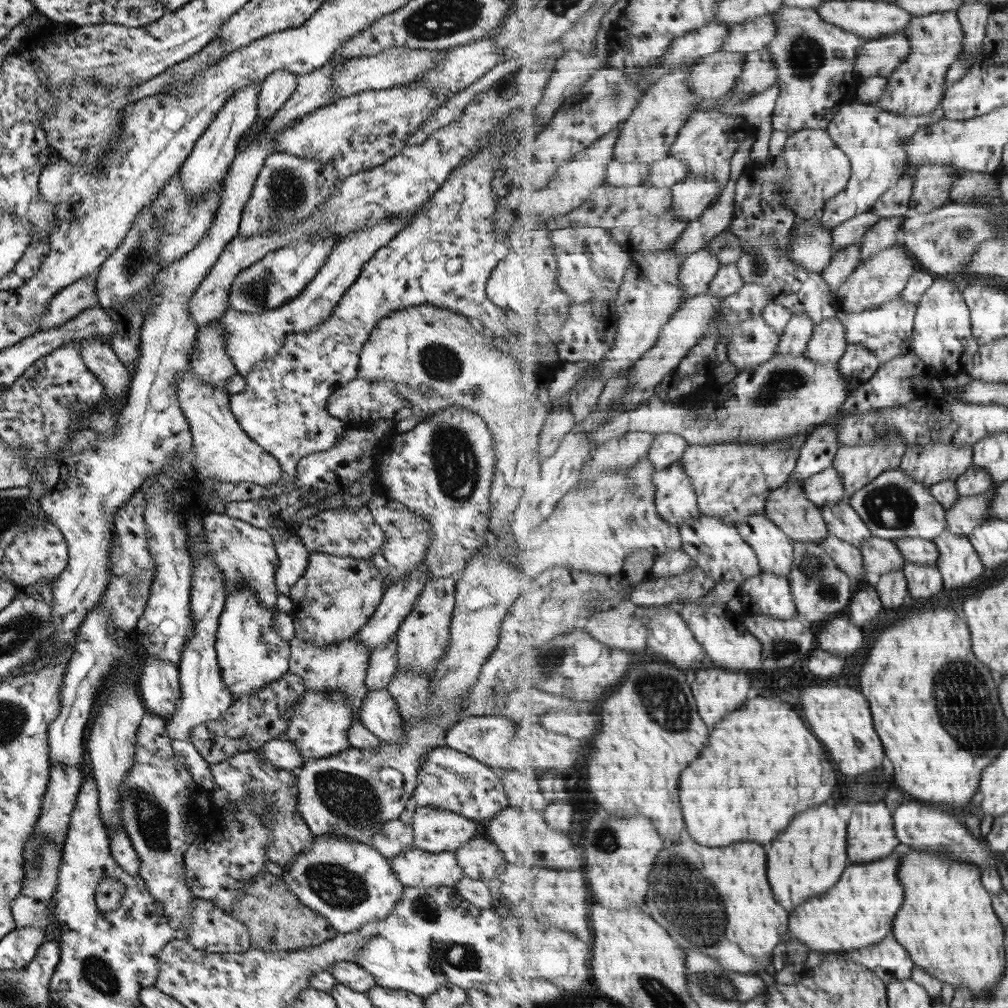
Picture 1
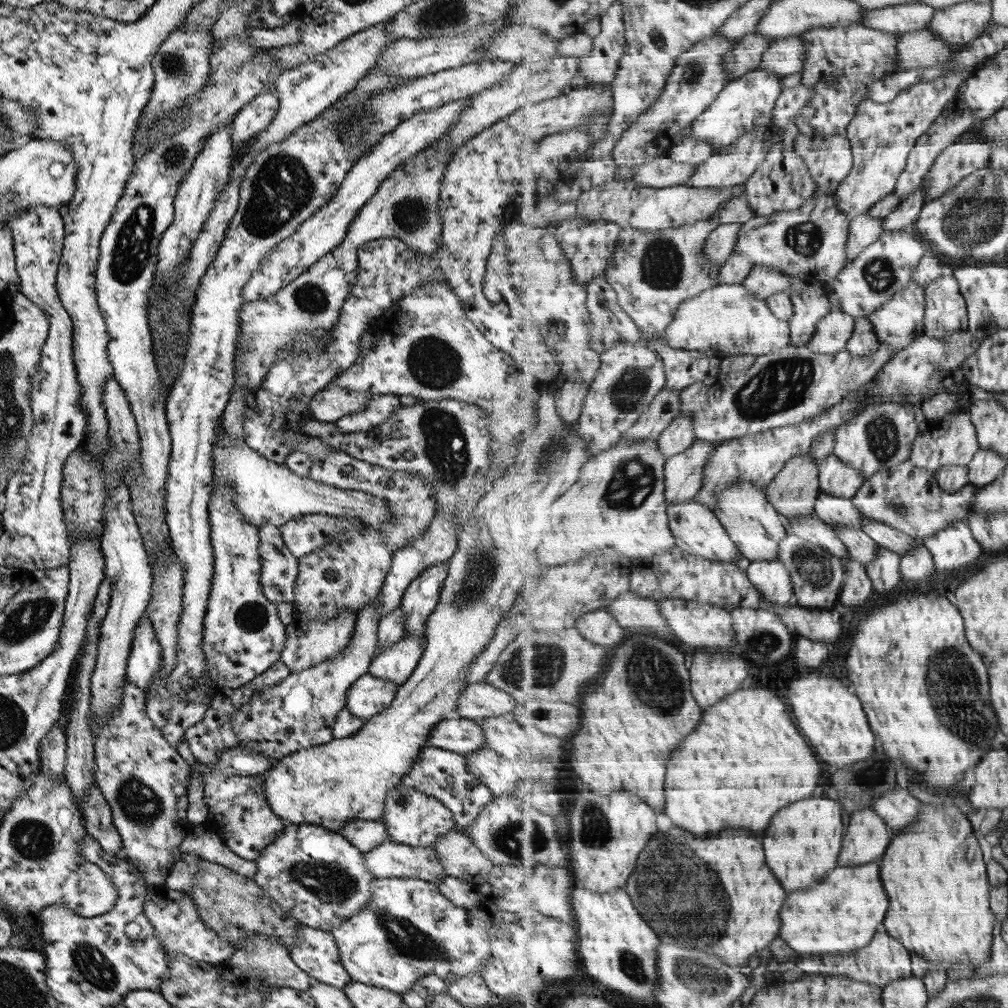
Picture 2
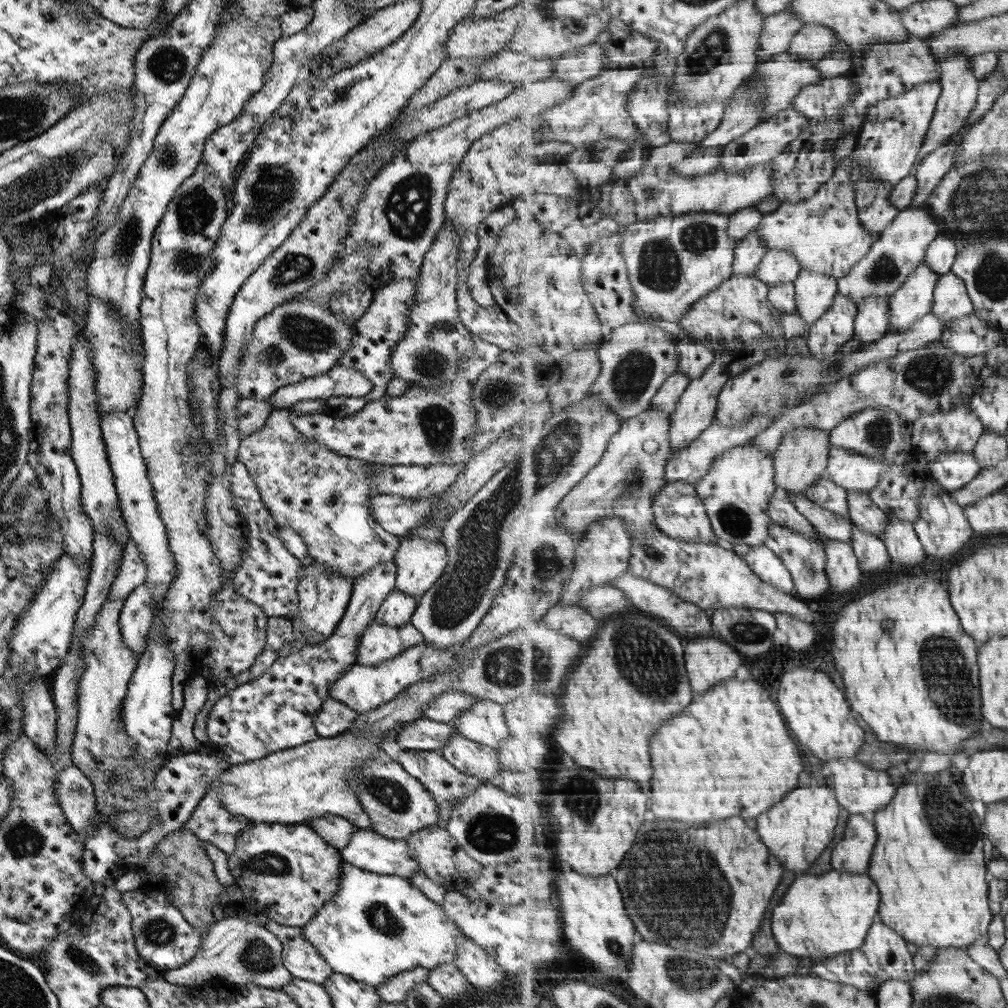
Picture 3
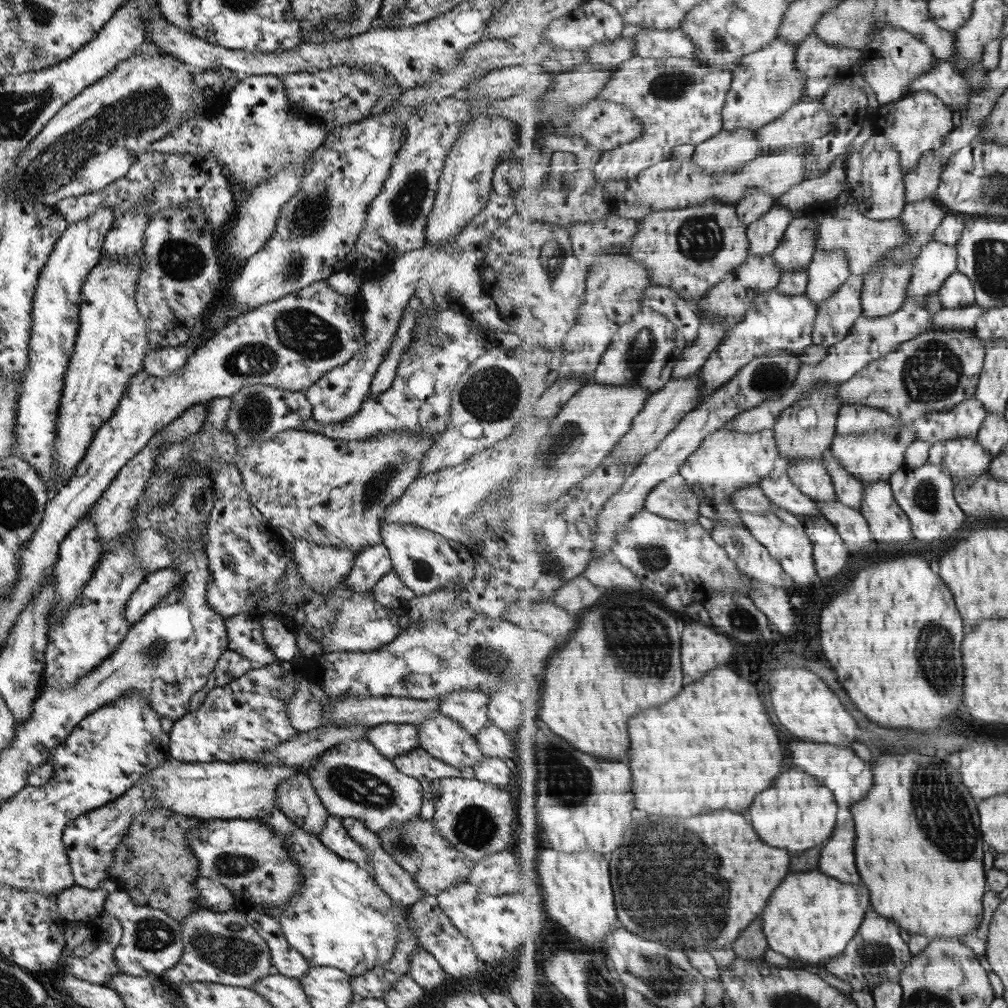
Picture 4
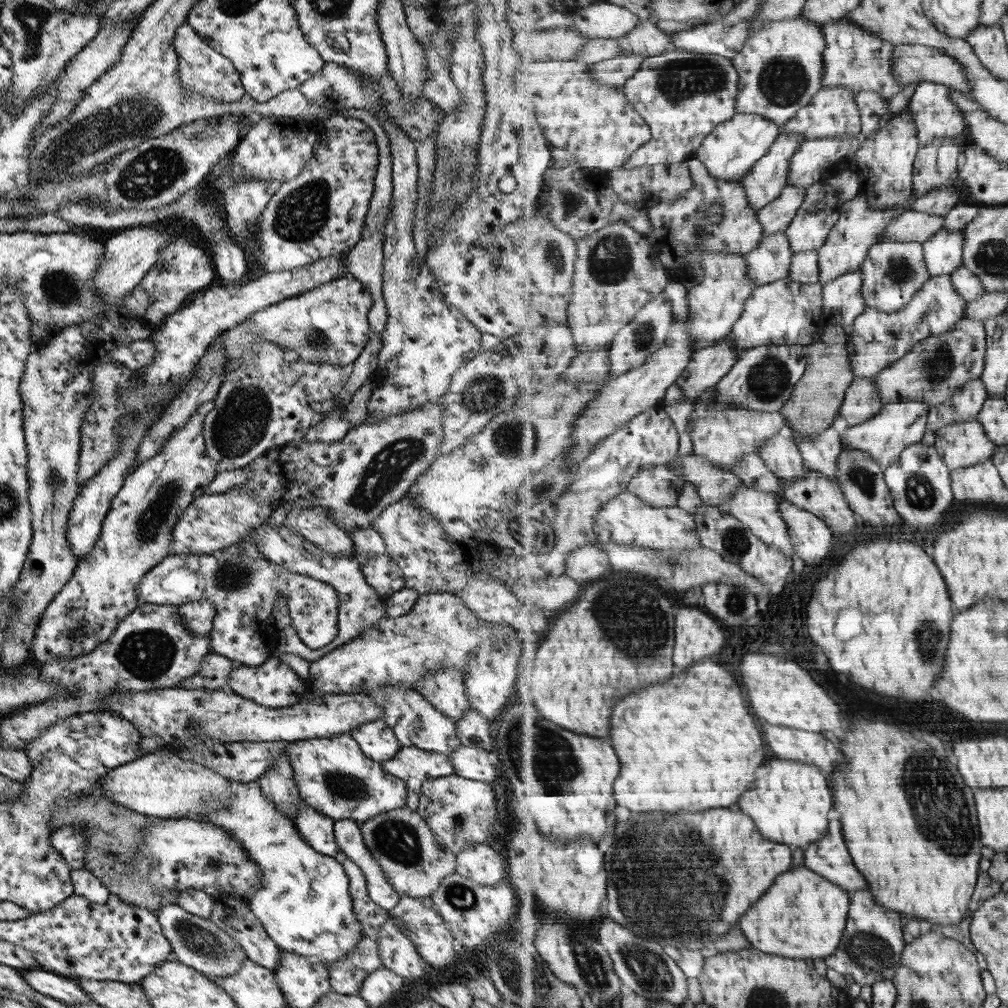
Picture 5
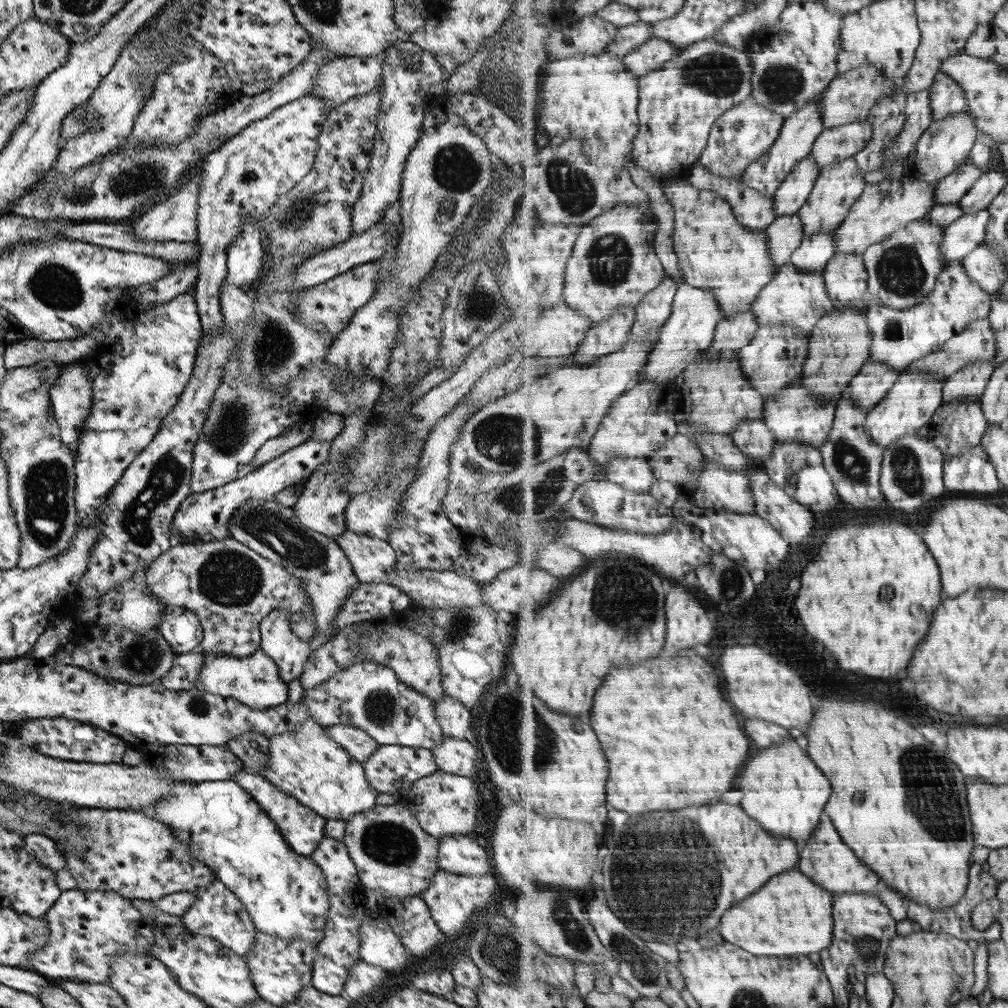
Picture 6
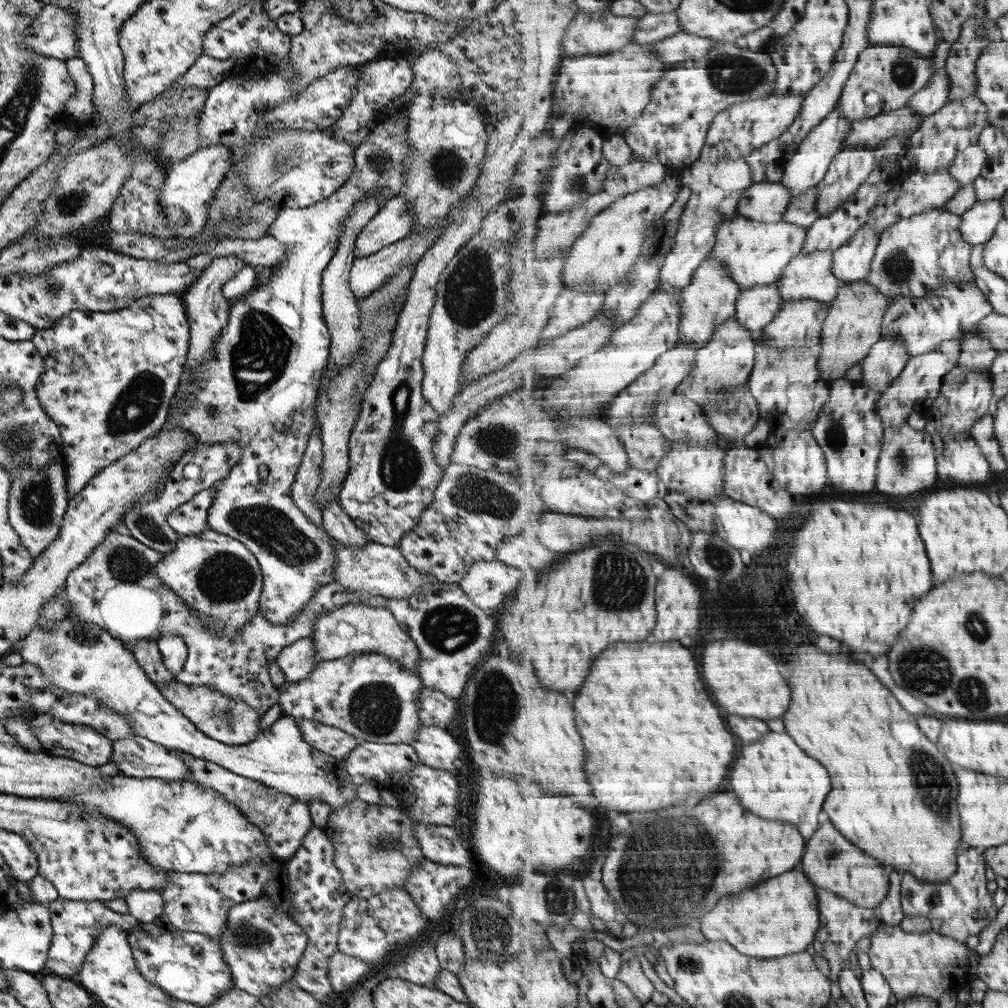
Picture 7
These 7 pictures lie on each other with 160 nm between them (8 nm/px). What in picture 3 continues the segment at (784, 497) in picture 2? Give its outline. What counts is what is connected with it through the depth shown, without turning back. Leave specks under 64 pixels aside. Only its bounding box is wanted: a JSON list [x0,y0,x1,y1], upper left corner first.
[775,428,830,496]

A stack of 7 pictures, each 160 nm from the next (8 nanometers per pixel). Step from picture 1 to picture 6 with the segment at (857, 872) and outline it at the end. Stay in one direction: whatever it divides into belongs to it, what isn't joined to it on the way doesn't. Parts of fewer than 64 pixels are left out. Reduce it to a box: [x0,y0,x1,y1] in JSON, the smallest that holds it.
[719,870,835,957]

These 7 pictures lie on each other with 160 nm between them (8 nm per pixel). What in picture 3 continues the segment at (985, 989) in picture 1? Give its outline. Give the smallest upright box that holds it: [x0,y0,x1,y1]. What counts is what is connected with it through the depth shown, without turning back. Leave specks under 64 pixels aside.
[868,770,995,950]

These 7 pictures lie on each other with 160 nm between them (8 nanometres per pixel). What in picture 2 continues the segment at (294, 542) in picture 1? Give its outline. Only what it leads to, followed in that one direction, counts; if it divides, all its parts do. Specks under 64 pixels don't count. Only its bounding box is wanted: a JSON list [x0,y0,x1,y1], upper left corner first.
[258,521,298,605]

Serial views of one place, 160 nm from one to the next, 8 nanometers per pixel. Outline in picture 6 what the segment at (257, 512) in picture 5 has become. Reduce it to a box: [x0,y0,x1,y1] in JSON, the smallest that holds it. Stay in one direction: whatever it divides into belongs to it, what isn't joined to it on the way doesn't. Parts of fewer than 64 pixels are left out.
[170,438,333,543]

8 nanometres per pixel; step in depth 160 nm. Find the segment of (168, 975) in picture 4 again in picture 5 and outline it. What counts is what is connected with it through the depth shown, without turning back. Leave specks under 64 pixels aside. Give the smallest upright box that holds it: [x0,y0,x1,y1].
[154,904,247,978]

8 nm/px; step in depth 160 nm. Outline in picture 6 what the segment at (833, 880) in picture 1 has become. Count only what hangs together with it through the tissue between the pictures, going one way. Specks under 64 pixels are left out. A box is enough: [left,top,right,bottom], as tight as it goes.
[739,739,833,842]

